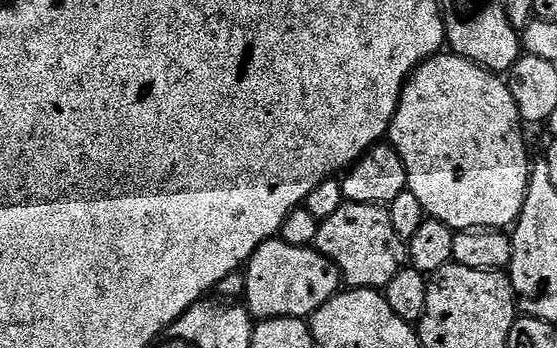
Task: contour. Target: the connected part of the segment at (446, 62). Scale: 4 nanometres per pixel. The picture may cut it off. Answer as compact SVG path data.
M438 53L432 59L425 60L413 70L405 82L405 88L401 94L399 105L395 109L395 117L389 126L388 142L397 150L403 165L407 169L408 191L419 197L419 205L423 205L426 216L437 219L443 225L452 227L454 232L472 231L474 229L509 229L517 222L521 210L525 204L525 190L529 187L529 172L531 170L531 158L529 159L529 147L525 144L525 135L521 132L523 122L519 109L516 108L515 98L511 95L511 89L506 80L500 74L480 67L462 55L452 53Z

